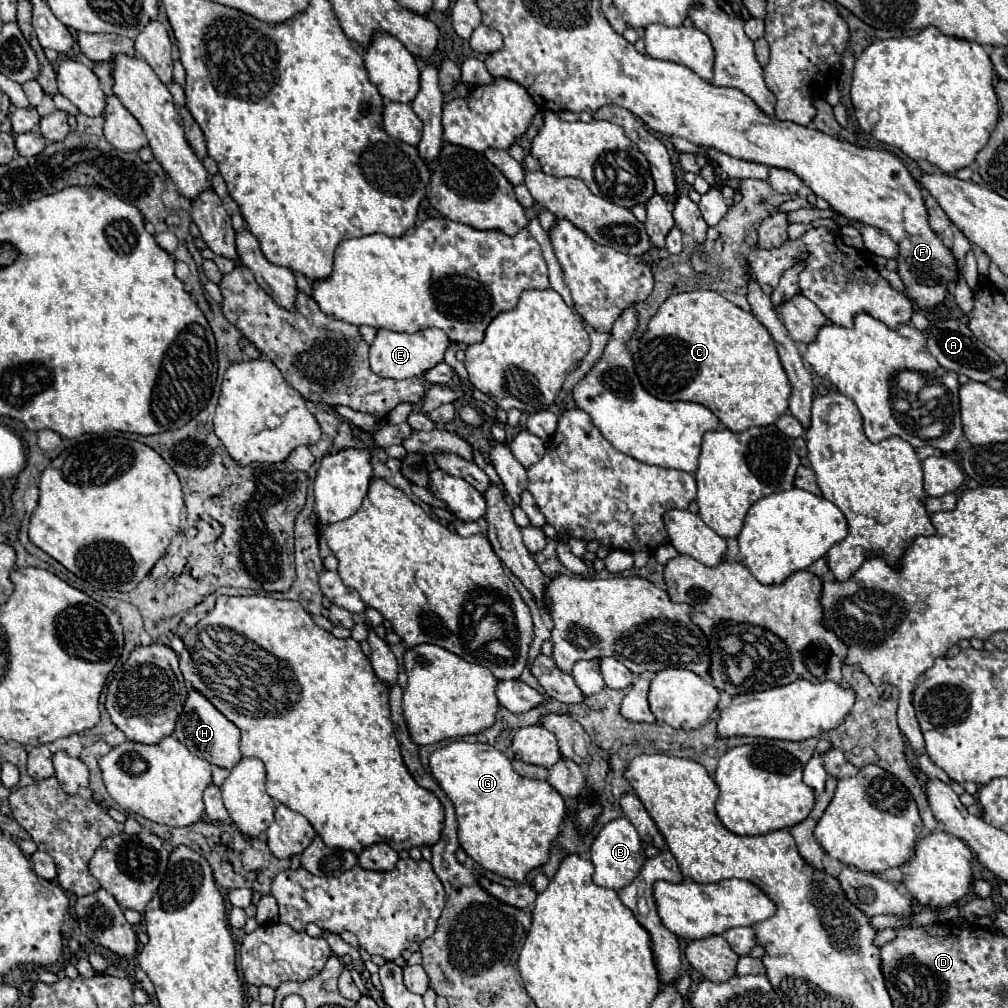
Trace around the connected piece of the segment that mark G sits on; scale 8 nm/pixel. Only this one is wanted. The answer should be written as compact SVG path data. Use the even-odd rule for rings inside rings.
M453 741L443 749L437 749L429 757L431 775L439 781L445 795L453 801L457 823L459 823L459 843L469 857L473 857L481 867L503 875L513 881L523 881L529 871L541 867L549 859L549 849L559 833L559 825L567 815L565 799L547 781L535 781L521 777L513 771L509 759L491 745Z

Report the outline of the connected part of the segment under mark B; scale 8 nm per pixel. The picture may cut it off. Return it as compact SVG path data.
M619 817L611 823L607 823L595 837L593 845L590 848L591 861L595 865L595 873L593 873L593 883L599 885L599 887L609 887L609 889L623 889L627 883L631 883L643 863L645 863L645 851L643 851L643 845L641 845L641 839L635 831L635 827L629 823L627 817Z

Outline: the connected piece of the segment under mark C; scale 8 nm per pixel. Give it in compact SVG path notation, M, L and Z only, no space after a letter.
M717 291L669 295L651 317L645 335L639 339L639 355L633 355L633 359L635 373L645 391L663 401L693 401L705 405L729 431L739 433L747 427L771 425L787 411L791 385L779 361L775 341L755 315L729 303Z

